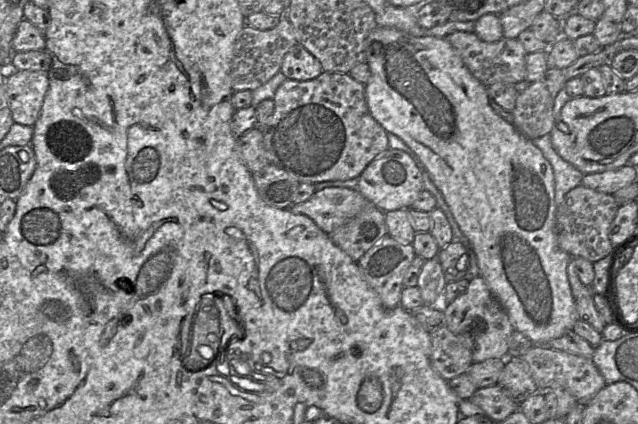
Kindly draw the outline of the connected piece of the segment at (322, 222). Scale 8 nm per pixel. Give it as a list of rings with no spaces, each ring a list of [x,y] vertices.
[[[326,187],[322,190],[314,192],[314,194],[303,203],[295,203],[290,208],[280,208],[280,209],[290,209],[294,213],[300,213],[308,216],[313,220],[316,225],[326,234],[330,234],[338,227],[341,227],[346,222],[355,217],[368,202],[358,191],[354,188],[344,188],[344,187]]]

